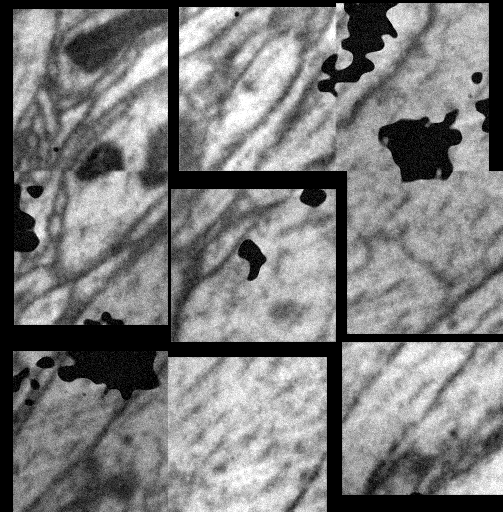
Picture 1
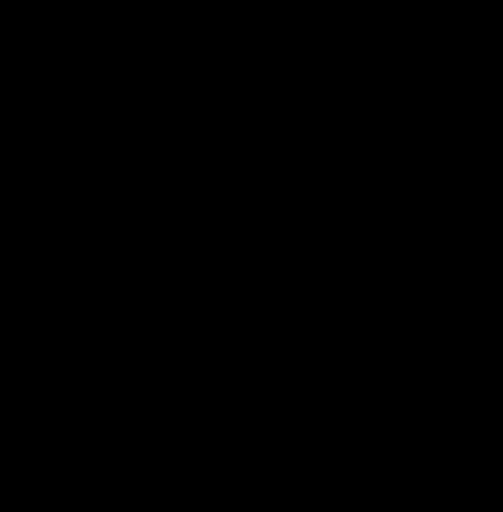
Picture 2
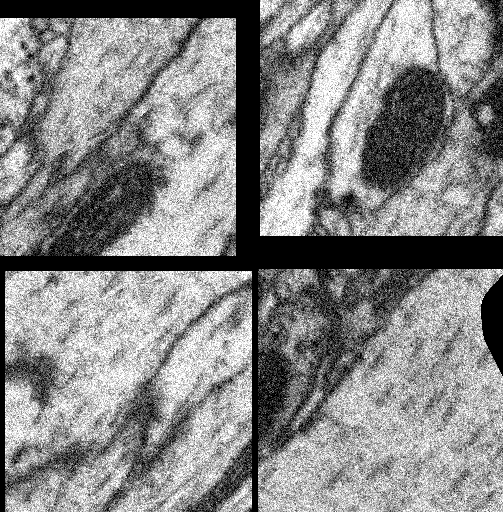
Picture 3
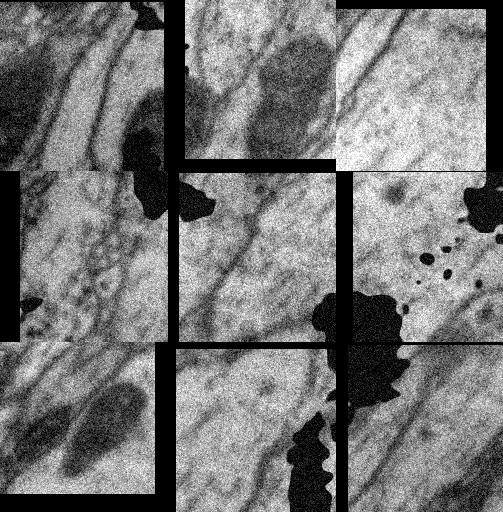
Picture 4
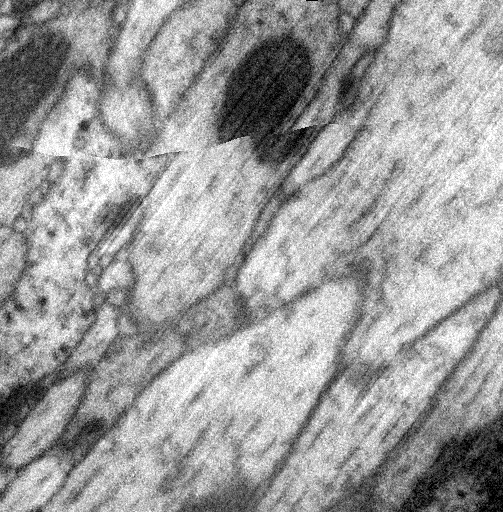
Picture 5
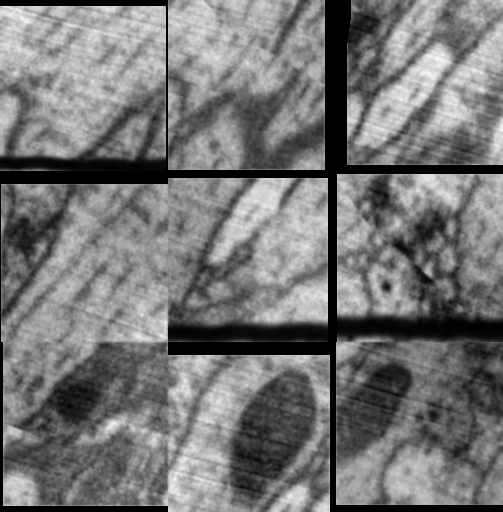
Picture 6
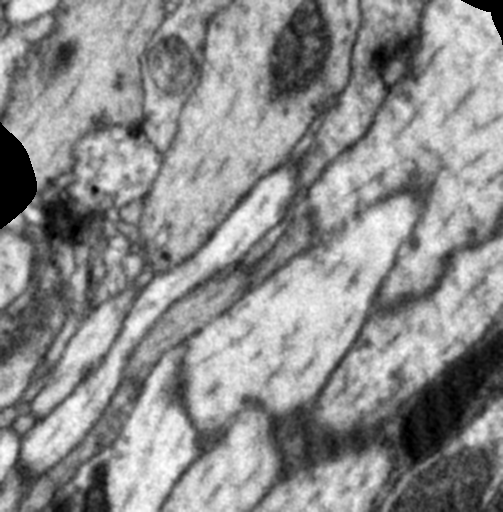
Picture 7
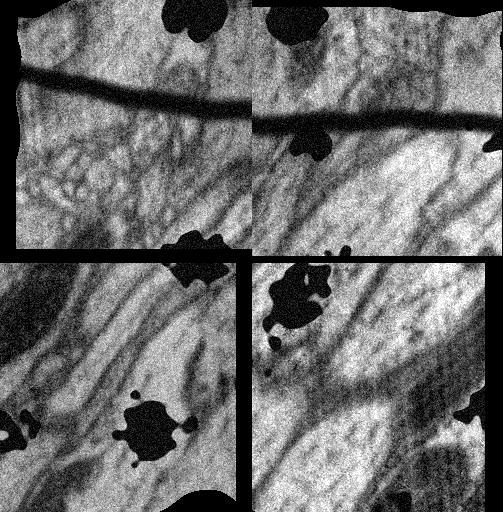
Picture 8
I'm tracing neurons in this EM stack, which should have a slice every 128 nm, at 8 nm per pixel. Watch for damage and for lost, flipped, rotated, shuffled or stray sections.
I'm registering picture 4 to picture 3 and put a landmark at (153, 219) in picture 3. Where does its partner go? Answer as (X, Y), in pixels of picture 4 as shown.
(143, 444)

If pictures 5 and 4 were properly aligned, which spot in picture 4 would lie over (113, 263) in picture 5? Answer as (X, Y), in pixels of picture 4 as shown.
(117, 263)

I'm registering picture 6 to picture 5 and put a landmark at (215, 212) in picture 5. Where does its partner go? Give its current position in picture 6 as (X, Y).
(181, 228)

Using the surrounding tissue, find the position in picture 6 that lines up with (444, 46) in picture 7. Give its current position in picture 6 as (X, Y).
(98, 227)

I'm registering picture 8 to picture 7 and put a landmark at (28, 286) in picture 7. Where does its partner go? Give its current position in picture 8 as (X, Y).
(14, 281)

